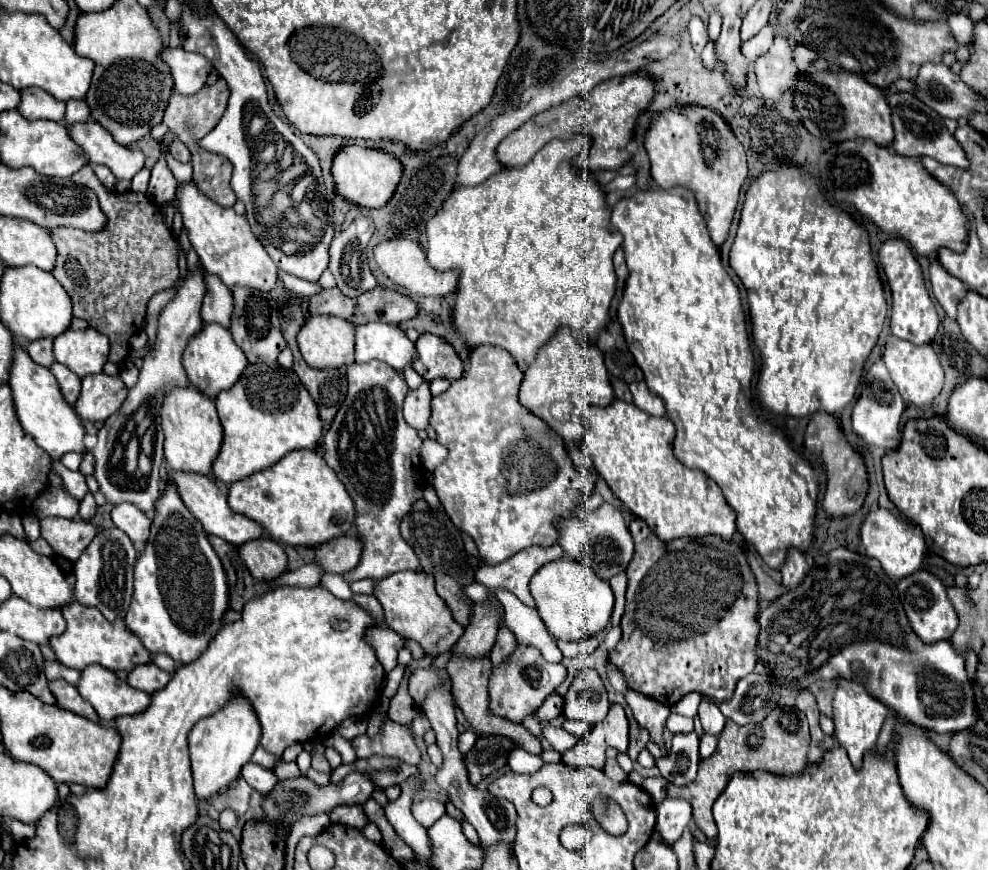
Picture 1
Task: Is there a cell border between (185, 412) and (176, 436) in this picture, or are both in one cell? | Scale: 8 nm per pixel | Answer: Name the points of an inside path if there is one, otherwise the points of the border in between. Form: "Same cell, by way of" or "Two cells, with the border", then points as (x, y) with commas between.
Same cell, by way of (186, 428)

